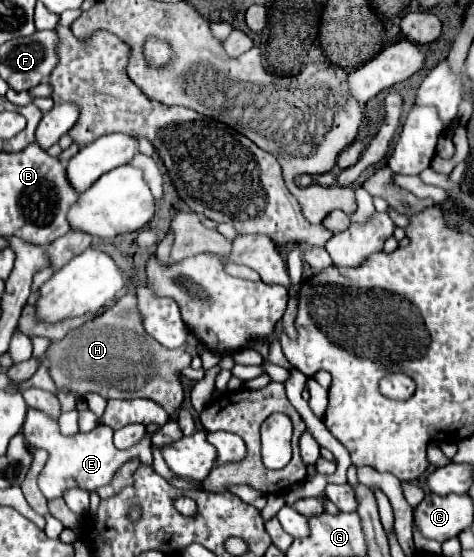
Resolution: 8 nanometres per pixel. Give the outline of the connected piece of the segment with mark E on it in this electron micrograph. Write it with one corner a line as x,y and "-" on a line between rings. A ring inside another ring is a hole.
28,409
26,413
26,441
30,447
34,449
46,449
48,451
48,463
42,471
42,475
38,477
38,487
44,493
46,499
56,499
62,495
62,491
72,489
72,487
80,487
80,489
88,489
88,491
96,491
104,485
110,485
116,471
130,459
140,459
140,465
150,467
152,465
152,443
150,443
150,435
158,429
158,425
148,425
148,437
142,439
138,445
134,445
128,451
120,451
116,449
113,443
112,429
108,429
106,425
98,425
89,433
77,433
75,438
64,437
58,431
58,423
52,421
50,417
46,417
44,413
36,411
36,409

